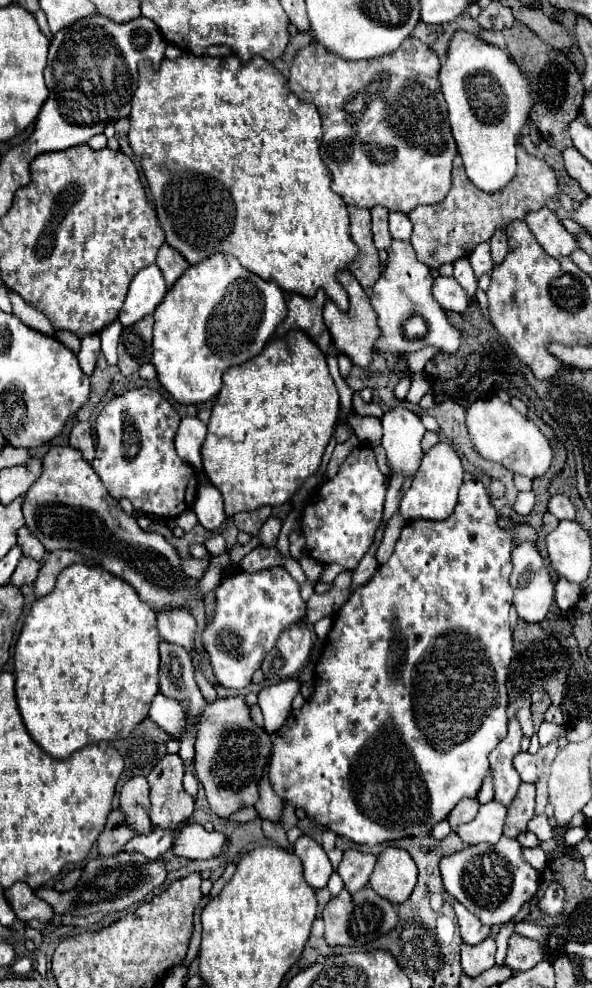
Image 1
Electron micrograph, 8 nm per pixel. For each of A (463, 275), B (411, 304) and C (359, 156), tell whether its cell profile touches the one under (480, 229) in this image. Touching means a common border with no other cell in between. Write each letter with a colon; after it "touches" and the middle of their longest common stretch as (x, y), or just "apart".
A: touches (460, 258)
B: touches (417, 257)
C: touches (445, 195)

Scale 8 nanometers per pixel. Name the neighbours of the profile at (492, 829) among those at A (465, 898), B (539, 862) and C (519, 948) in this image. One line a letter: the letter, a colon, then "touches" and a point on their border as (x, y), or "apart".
A: touches (485, 842)
B: apart
C: apart

